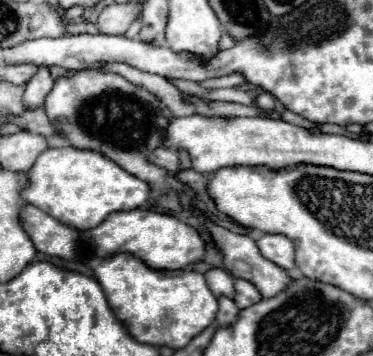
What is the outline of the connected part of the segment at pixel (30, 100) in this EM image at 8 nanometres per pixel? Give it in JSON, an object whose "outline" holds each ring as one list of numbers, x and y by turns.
{"outline":[[42,66,32,80,26,84,26,92,24,92,24,104,26,108,40,108,44,98,48,96,48,92,54,86,54,78,50,74,50,70,46,66]]}

